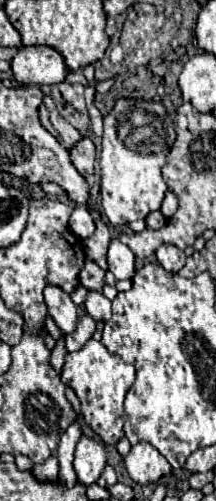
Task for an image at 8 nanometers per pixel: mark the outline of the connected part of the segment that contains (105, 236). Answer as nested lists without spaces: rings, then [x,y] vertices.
[[[93,214],[93,218],[95,218],[95,224],[97,224],[97,230],[95,230],[95,234],[93,234],[91,238],[85,240],[85,256],[87,256],[89,260],[97,262],[97,264],[105,270],[105,282],[109,280],[107,276],[111,276],[113,282],[107,282],[107,284],[113,286],[117,280],[115,280],[113,274],[107,270],[107,246],[109,246],[109,242],[111,242],[111,232],[109,232],[107,224],[103,224],[103,220],[101,220],[99,214]]]

